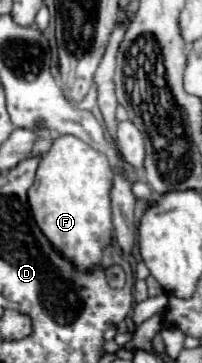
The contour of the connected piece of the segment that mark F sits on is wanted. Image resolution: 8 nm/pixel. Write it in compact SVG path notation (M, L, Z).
M58 136L42 158L36 180L28 190L28 202L36 224L80 270L100 264L102 248L112 242L108 188L112 188L112 168L108 158L76 136Z

